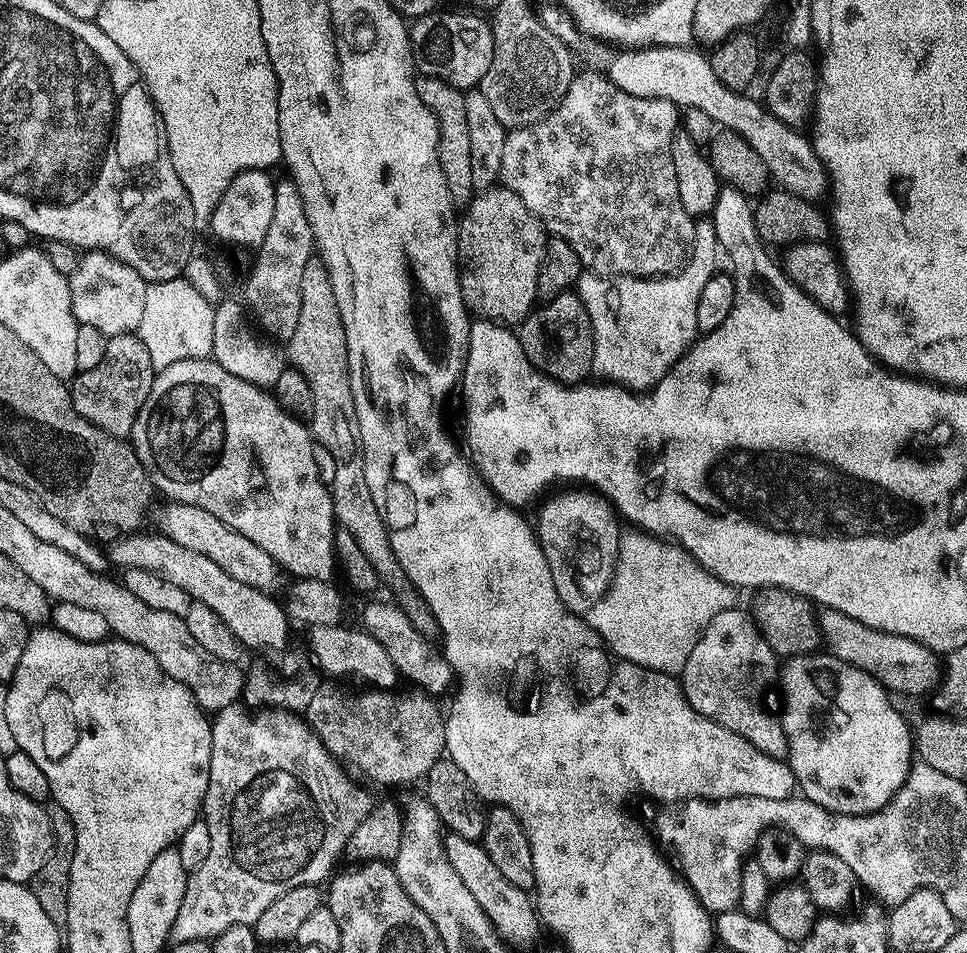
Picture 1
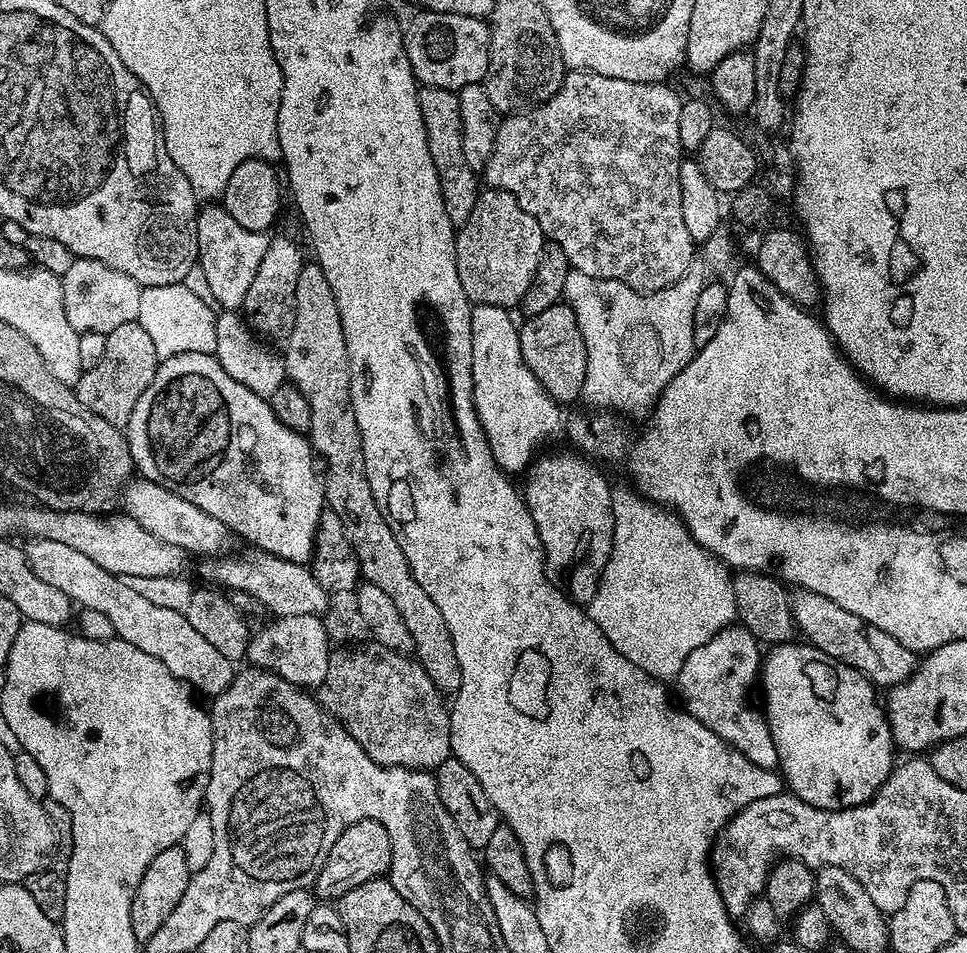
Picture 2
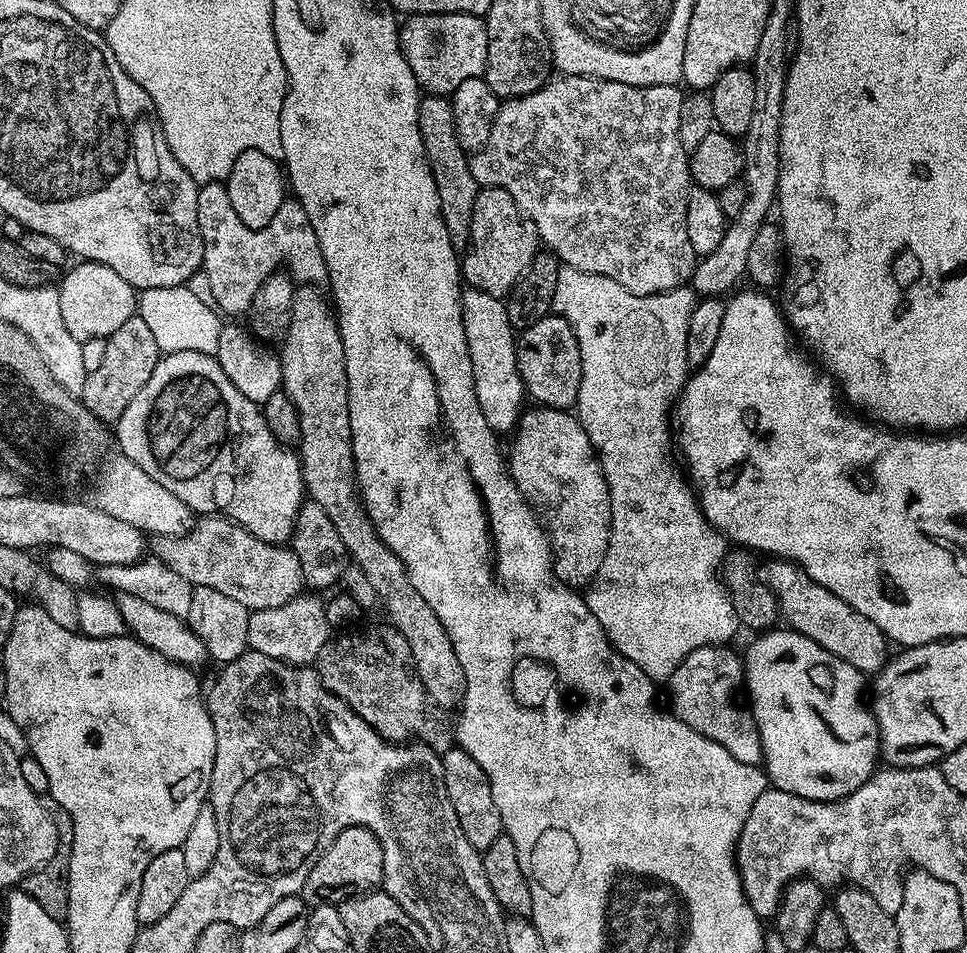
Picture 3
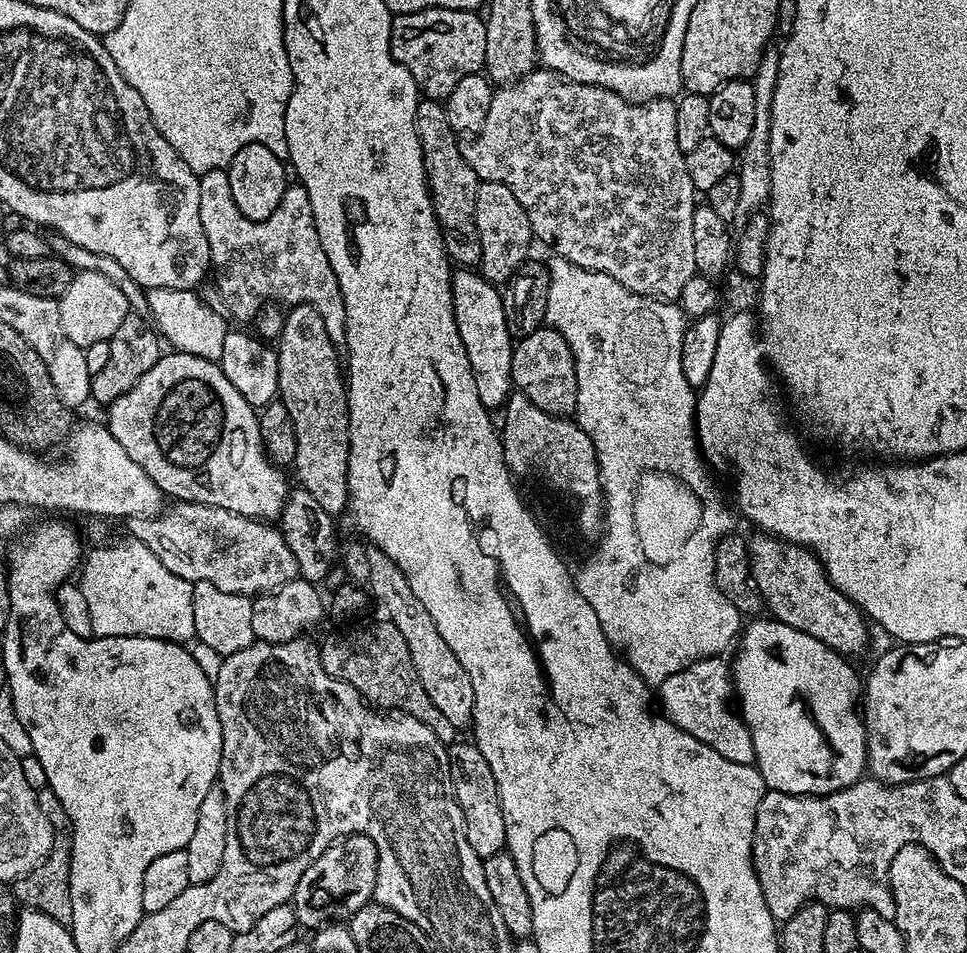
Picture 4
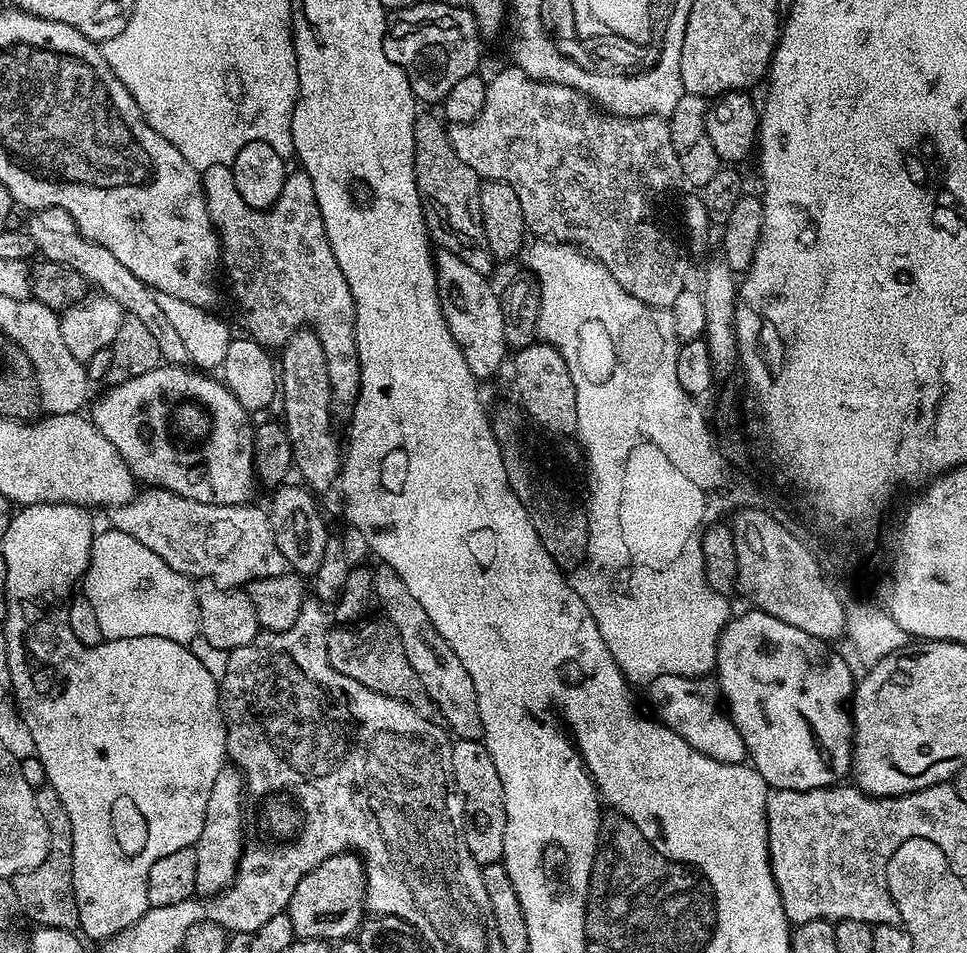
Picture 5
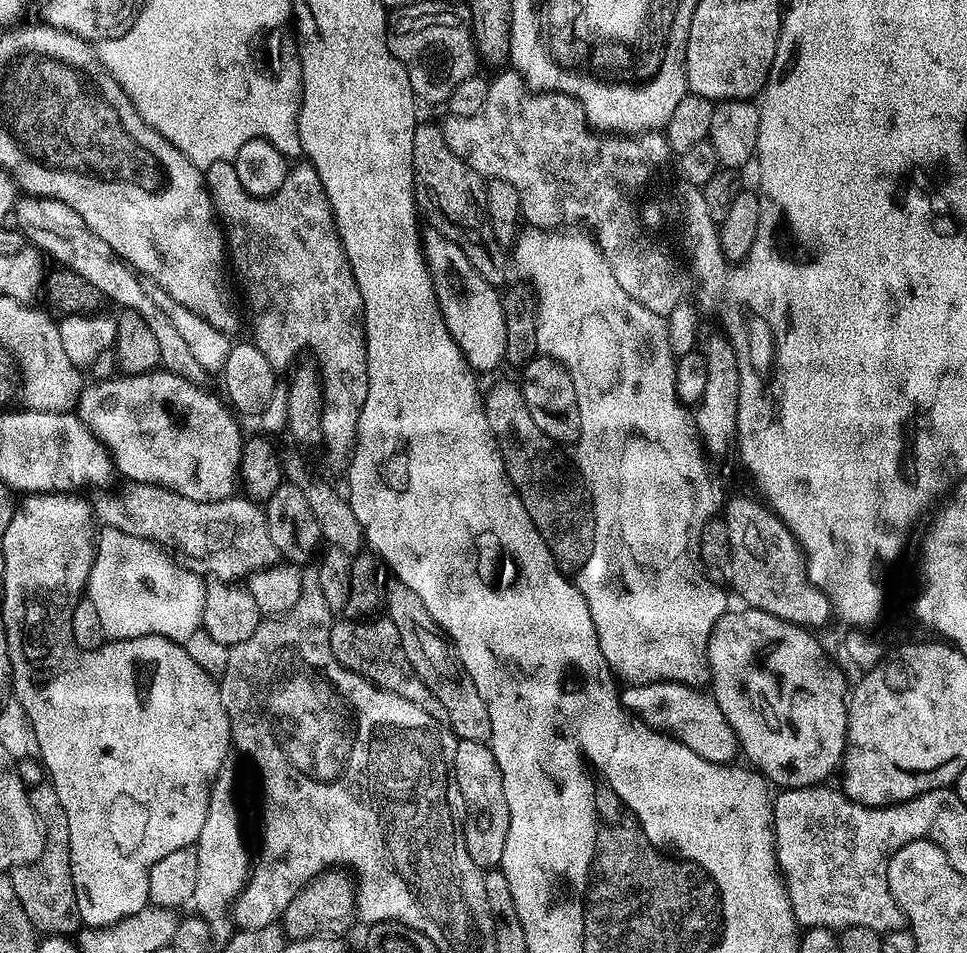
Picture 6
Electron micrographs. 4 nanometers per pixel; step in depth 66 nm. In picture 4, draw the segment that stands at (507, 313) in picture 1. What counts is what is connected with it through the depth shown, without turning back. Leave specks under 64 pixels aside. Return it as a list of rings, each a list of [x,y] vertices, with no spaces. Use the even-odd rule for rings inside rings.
[[[480,181],[476,197],[476,225],[478,226],[478,238],[482,246],[478,271],[485,280],[493,282],[511,281],[517,275],[520,267],[529,259],[534,237],[530,218],[526,210],[522,210],[522,202],[514,198],[510,186],[502,186],[502,182]]]

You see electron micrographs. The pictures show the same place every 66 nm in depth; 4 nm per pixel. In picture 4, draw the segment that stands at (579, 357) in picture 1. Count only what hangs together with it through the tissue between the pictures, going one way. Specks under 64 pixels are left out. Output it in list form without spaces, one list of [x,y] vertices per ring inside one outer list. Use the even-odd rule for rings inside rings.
[[[547,326],[519,337],[512,345],[512,383],[515,391],[526,394],[538,410],[546,410],[551,416],[571,417],[578,402],[578,374],[566,338]]]

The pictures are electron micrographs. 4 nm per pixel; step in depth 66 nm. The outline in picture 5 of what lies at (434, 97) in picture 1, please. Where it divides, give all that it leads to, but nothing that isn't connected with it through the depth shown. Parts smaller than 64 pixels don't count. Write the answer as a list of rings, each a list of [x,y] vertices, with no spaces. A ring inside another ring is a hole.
[[[420,114],[414,122],[414,167],[418,194],[424,204],[424,221],[441,249],[458,254],[466,266],[478,270],[478,274],[491,277],[494,257],[480,209],[482,177],[470,170],[470,166],[466,166],[458,154],[454,154],[445,121],[436,116]]]

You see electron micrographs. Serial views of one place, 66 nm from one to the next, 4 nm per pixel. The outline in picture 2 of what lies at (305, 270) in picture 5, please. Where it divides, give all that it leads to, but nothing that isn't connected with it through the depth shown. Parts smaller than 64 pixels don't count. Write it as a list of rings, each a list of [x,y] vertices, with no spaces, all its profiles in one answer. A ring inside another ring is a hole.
[[[212,202],[207,206],[201,207],[196,213],[196,237],[198,238],[198,250],[196,251],[198,272],[204,275],[204,284],[208,287],[209,292],[207,292],[207,295],[217,305],[220,303],[219,307],[221,309],[243,309],[246,290],[250,290],[250,282],[254,282],[254,274],[258,274],[258,266],[262,266],[262,258],[266,258],[266,250],[270,239],[269,233],[251,232],[242,226],[238,226],[238,222],[234,222],[234,218],[230,218],[230,214],[223,206]]]

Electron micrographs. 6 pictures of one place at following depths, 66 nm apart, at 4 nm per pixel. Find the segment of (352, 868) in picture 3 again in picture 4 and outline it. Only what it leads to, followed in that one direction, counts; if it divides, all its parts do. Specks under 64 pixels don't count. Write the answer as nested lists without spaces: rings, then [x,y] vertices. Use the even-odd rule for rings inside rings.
[[[341,836],[333,842],[322,855],[306,866],[306,874],[298,878],[298,886],[290,901],[292,909],[298,914],[301,929],[315,930],[333,922],[347,922],[362,906],[366,906],[374,897],[374,886],[378,878],[378,850],[374,842],[365,836]]]

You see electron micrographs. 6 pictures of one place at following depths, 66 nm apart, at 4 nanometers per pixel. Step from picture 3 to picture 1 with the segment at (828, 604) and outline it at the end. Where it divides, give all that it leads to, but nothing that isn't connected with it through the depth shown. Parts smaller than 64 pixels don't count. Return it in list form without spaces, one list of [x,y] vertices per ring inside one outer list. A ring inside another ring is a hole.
[[[824,608],[821,613],[818,625],[823,647],[842,662],[861,668],[866,674],[873,676],[889,693],[901,692],[904,696],[916,696],[939,679],[941,661],[936,661],[939,660],[937,653],[926,645],[905,636],[874,630],[842,614],[837,608]]]

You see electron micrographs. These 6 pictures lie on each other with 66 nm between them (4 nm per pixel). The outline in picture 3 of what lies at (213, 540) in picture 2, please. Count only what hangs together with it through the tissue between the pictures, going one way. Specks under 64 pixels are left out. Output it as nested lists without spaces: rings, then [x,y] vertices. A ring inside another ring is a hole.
[[[123,454],[114,456],[103,465],[104,473],[103,468],[99,473],[100,481],[96,484],[94,497],[96,507],[106,510],[106,514],[114,518],[122,518],[122,522],[130,522],[130,526],[152,538],[185,536],[194,523],[194,513],[188,504],[182,502],[182,498],[174,498],[166,486],[154,482],[154,478],[150,478],[142,466],[130,462]]]

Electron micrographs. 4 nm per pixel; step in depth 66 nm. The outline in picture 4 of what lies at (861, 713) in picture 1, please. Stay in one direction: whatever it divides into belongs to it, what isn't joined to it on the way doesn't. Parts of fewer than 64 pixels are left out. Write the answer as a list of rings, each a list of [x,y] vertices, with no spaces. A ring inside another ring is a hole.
[[[767,618],[768,620],[756,620],[752,625],[745,627],[741,631],[738,637],[738,648],[740,644],[740,653],[736,657],[731,657],[730,667],[732,670],[732,687],[734,689],[735,699],[738,701],[738,711],[743,716],[746,726],[750,730],[750,738],[754,738],[754,754],[756,755],[756,762],[754,767],[760,771],[762,778],[764,779],[765,789],[774,792],[785,792],[791,796],[829,796],[831,792],[840,792],[844,788],[850,787],[851,784],[857,784],[858,781],[865,775],[866,765],[868,763],[868,733],[864,731],[864,722],[861,713],[858,711],[858,697],[862,692],[862,680],[861,677],[856,677],[856,672],[851,668],[849,661],[845,657],[841,656],[839,652],[836,652],[830,646],[826,646],[818,638],[810,638],[810,634],[802,634],[802,630],[794,630],[794,626],[786,626],[786,622],[775,618]]]

